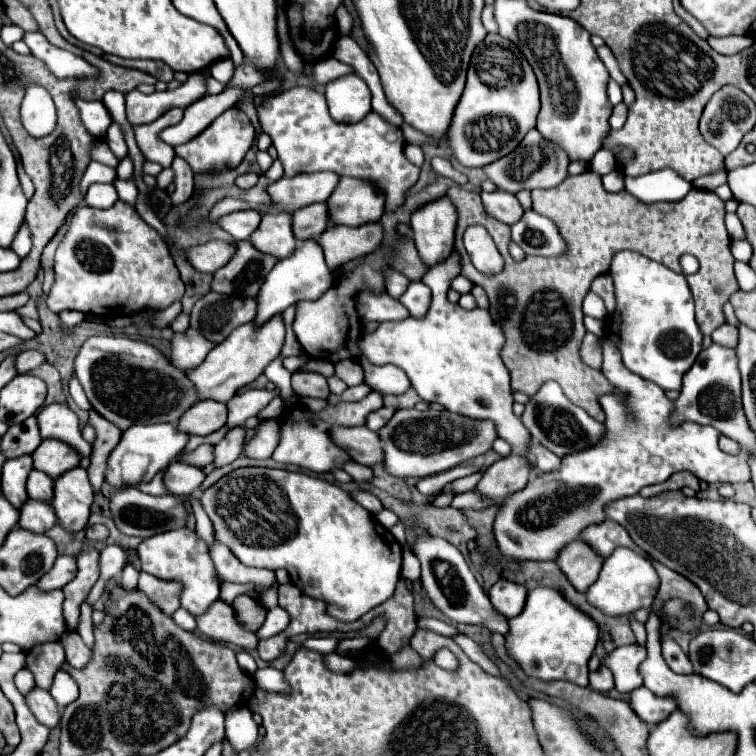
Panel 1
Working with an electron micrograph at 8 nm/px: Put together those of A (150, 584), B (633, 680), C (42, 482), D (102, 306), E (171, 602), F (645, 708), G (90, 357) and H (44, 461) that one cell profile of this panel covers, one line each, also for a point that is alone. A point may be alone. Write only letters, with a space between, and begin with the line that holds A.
A E
B
C
D
F
G
H

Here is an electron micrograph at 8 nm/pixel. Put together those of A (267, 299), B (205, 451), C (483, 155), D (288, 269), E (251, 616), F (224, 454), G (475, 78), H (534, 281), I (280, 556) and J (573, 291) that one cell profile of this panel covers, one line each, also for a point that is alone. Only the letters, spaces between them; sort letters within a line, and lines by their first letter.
A D
B
C G
E
F
H J
I

